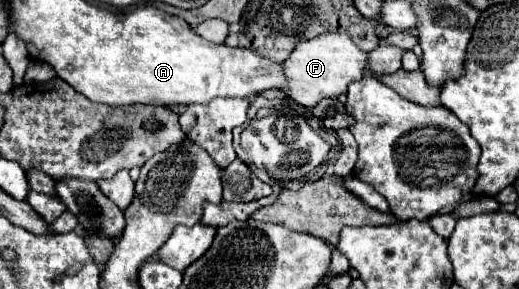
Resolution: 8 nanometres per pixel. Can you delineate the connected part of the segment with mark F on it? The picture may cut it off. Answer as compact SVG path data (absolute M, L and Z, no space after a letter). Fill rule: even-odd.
M348 30L320 34L312 40L300 42L296 50L290 54L290 58L284 60L284 70L288 76L288 90L284 92L298 104L314 108L324 98L338 98L340 94L346 94L348 84L360 80L366 68L368 54L352 42Z

